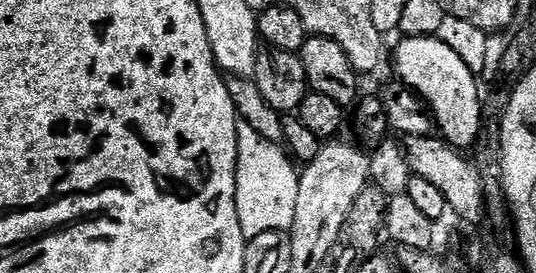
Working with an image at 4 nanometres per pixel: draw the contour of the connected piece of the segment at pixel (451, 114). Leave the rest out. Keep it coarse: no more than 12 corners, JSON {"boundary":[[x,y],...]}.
{"boundary":[[404,37],[396,73],[439,136],[480,138],[482,89],[435,37]]}

